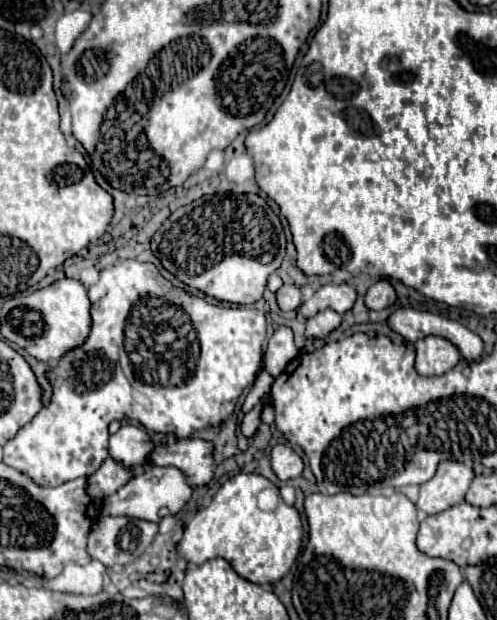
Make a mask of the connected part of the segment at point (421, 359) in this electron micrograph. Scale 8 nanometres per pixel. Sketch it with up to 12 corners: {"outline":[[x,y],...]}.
{"outline":[[450,340],[416,342],[416,372],[440,376],[454,368],[460,350]]}

